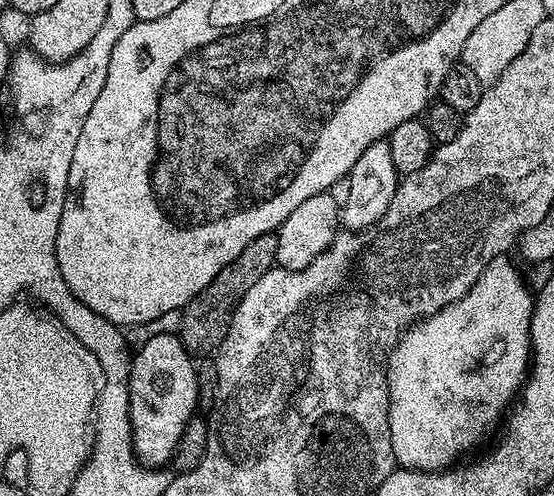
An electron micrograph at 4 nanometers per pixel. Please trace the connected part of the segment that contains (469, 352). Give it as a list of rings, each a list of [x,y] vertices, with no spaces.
[[[500,257],[491,261],[481,273],[481,277],[477,277],[473,289],[469,289],[469,293],[465,293],[465,297],[445,305],[445,309],[419,320],[418,323],[412,323],[405,332],[405,338],[398,344],[399,359],[390,361],[389,367],[385,369],[385,374],[387,377],[387,392],[389,393],[389,433],[393,441],[395,462],[400,468],[409,471],[446,471],[456,466],[464,458],[462,455],[466,451],[473,450],[494,429],[495,422],[499,418],[499,422],[504,418],[505,412],[512,406],[517,392],[522,388],[529,374],[529,364],[531,362],[533,292],[524,282],[524,276],[520,269],[518,271],[509,260],[510,258]]]

